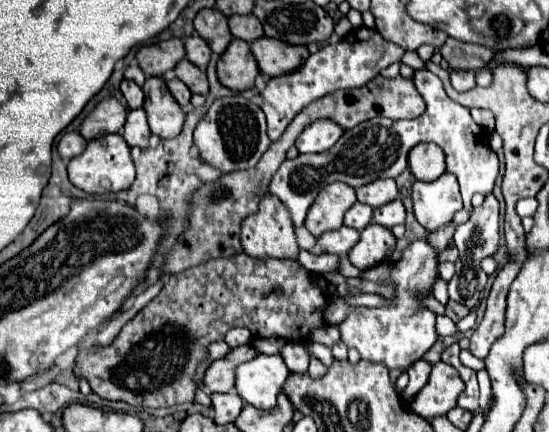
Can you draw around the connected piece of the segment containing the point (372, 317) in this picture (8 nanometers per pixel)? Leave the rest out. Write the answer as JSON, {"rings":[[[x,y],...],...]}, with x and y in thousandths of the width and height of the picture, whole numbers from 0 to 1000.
{"rings":[[[754,558],[747,563],[729,604],[718,609],[718,627],[707,650],[721,655],[721,688],[714,692],[718,711],[696,711],[696,715],[652,715],[638,725],[623,748],[619,748],[619,771],[623,789],[652,808],[659,831],[678,836],[678,840],[696,840],[707,854],[729,854],[740,859],[754,836],[761,836],[794,789],[798,771],[791,762],[794,725],[783,715],[769,711],[761,701],[761,688],[776,674],[787,674],[791,646],[798,637],[794,618],[794,595],[798,586],[783,572],[776,558]]]}

